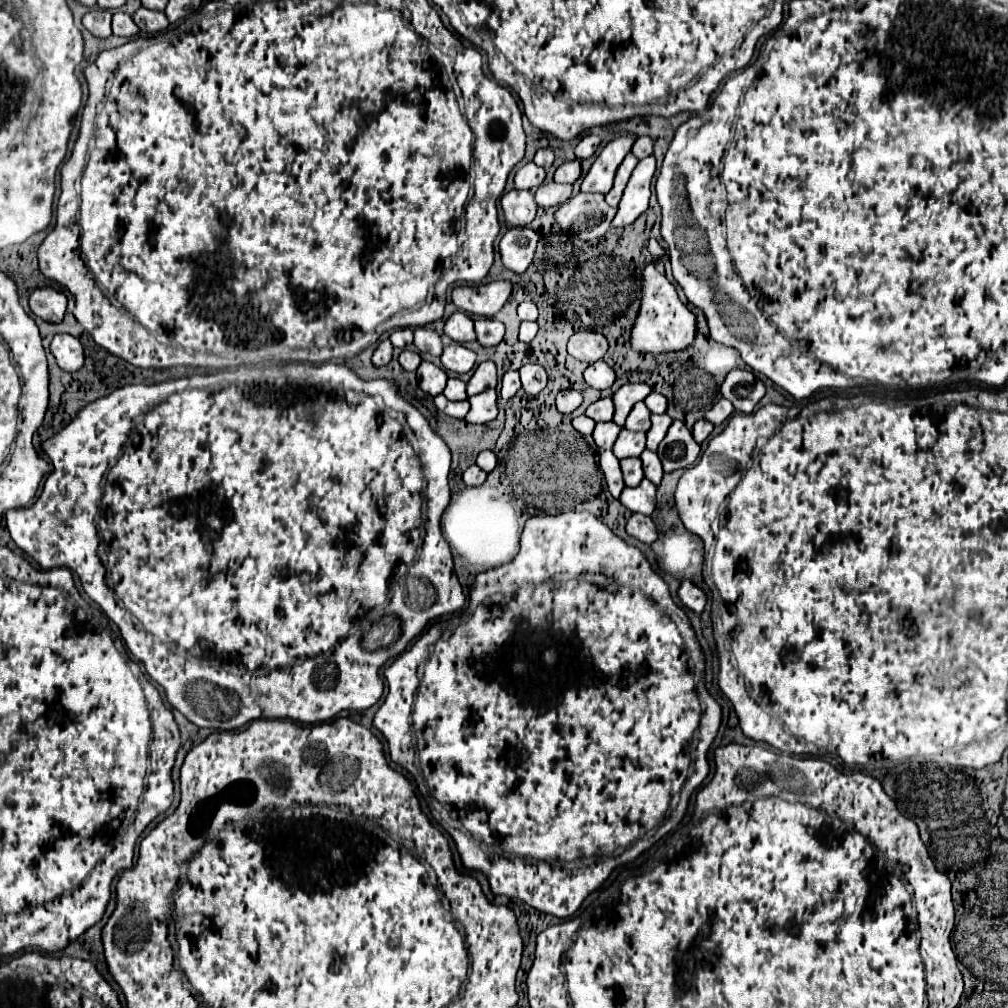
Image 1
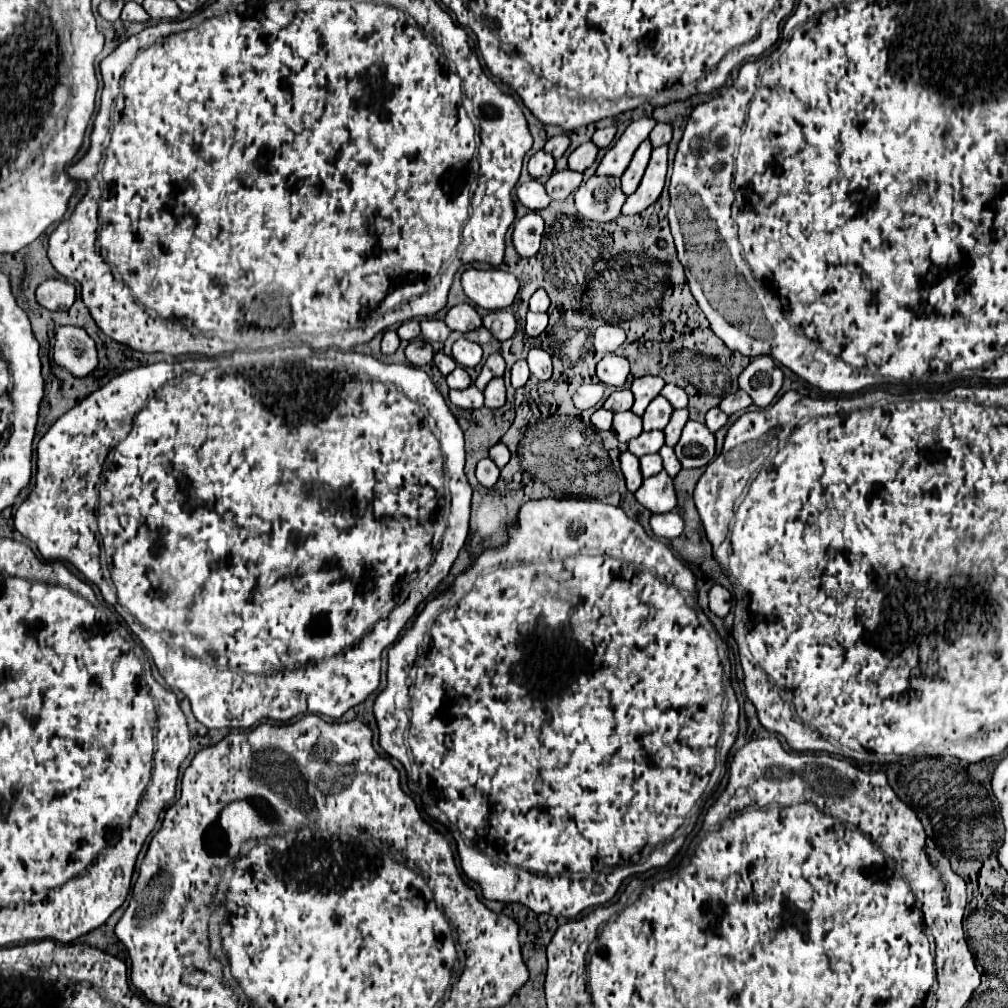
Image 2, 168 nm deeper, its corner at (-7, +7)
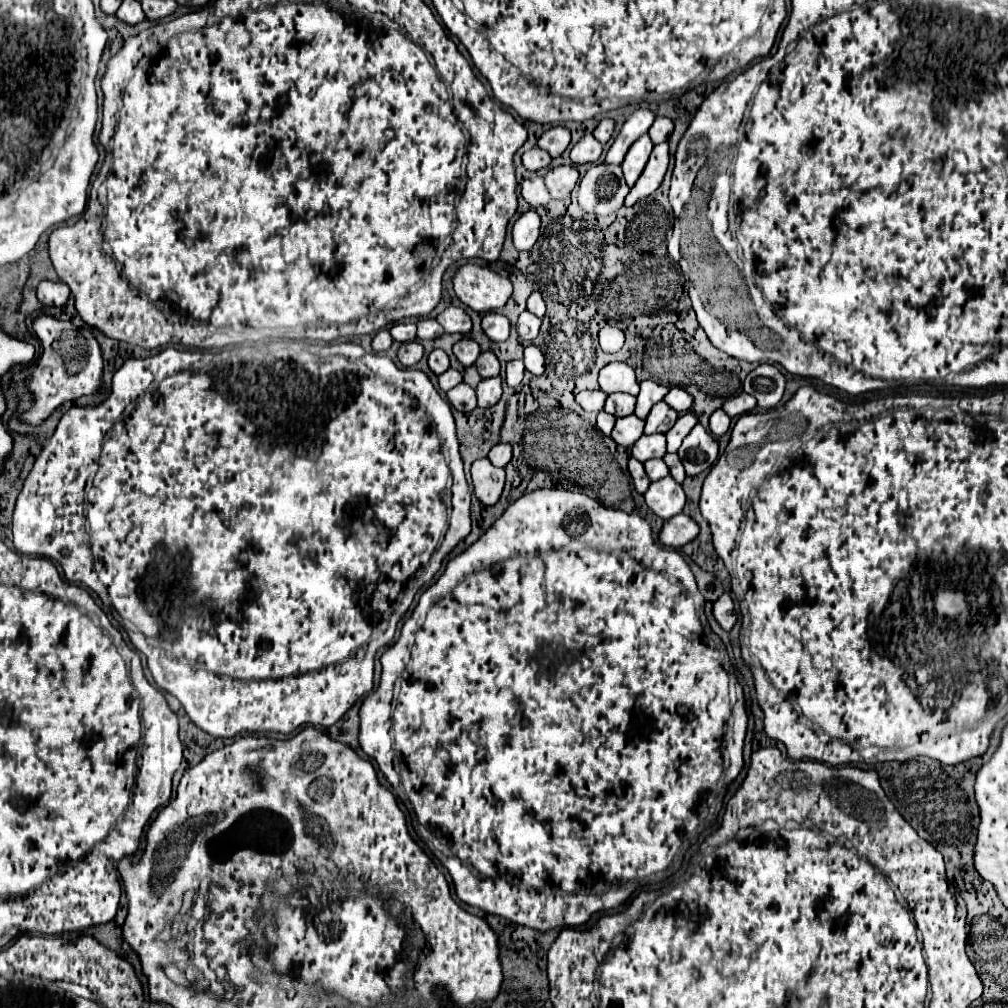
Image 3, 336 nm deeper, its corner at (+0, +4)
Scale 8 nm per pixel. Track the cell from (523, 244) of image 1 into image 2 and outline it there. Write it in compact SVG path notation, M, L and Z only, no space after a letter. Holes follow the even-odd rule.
M538 213L524 215L516 225L512 233L514 247L520 257L532 257L540 249L540 239L544 233L544 221Z

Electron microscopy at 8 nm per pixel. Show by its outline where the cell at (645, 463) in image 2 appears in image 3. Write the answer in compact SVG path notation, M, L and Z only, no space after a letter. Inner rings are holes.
M647 460L645 462L645 470L647 470L647 476L655 482L655 480L661 480L665 476L669 476L669 468L663 460Z

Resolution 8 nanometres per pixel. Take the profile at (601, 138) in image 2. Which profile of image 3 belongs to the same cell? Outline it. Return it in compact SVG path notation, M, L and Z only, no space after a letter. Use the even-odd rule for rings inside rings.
M603 118L603 120L599 122L599 126L593 130L593 136L595 136L601 144L607 144L609 138L611 138L611 134L613 134L613 130L615 130L615 120Z

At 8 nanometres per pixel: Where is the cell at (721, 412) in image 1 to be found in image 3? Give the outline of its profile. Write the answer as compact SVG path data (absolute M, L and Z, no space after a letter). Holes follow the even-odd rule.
M739 394L735 398L729 398L725 404L723 404L723 410L733 418L733 416L741 416L741 414L747 414L751 410L755 410L757 406L757 400L749 394Z

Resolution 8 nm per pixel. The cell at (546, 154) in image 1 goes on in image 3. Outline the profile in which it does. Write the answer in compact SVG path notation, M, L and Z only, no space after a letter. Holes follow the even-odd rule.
M553 126L547 132L543 132L537 146L547 150L553 158L557 158L559 154L563 154L563 150L569 146L569 142L571 142L571 130L565 126Z

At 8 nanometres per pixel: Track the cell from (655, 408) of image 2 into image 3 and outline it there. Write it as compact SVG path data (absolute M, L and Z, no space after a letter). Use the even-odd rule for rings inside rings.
M659 402L651 408L645 424L645 434L657 434L657 432L667 432L677 420L677 412L669 408L665 402Z

